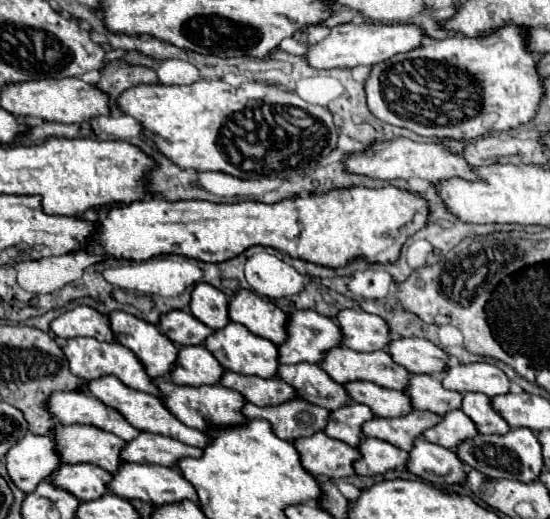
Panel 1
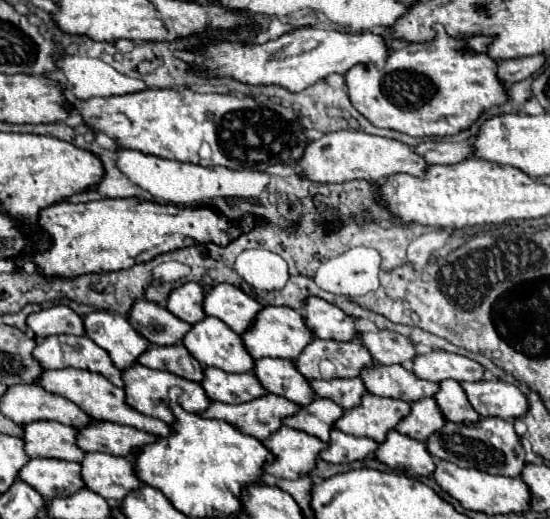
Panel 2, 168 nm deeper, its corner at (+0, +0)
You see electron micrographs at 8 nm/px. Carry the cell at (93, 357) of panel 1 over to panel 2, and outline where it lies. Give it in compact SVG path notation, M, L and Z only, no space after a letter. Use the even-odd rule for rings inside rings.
M46 336L34 348L34 360L42 368L80 368L102 374L114 386L122 386L118 380L118 368L110 364L110 356L98 348L88 336Z

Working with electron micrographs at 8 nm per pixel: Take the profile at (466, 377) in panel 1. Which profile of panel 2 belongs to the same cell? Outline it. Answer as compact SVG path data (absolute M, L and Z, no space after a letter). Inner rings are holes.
M432 350L430 354L416 354L412 360L412 372L430 382L438 380L482 380L482 366L466 356L458 356L446 350Z

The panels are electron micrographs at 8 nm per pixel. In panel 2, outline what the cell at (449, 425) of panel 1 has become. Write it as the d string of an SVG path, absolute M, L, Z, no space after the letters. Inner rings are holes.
M424 398L424 400L416 400L410 404L410 414L404 416L396 424L396 432L424 442L426 436L430 436L430 432L436 432L438 428L442 428L444 422L446 420L442 420L442 412L438 412L438 408L434 408L434 400Z

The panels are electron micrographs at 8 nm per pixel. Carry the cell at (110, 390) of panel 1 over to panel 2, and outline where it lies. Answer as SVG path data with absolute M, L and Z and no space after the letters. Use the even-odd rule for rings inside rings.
M62 368L62 370L42 370L36 382L46 392L72 400L76 406L80 406L92 418L110 420L110 422L124 424L124 426L134 426L134 428L144 430L154 436L158 436L158 434L166 436L166 422L162 422L158 418L142 416L140 412L134 412L134 408L126 408L126 404L122 404L122 388L116 388L104 376L98 376L94 372L86 372L86 370L76 370L76 368Z

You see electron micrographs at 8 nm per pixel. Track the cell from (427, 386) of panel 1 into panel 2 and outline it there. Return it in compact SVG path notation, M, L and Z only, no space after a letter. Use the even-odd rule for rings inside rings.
M400 364L364 368L360 372L360 378L368 392L374 392L374 394L386 396L386 398L404 400L404 402L432 398L434 388L438 388L438 384L420 380L418 376L414 376L414 372L410 372L408 368L404 368Z

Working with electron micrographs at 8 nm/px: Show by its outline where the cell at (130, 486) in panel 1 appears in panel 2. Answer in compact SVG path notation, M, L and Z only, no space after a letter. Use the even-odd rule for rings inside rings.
M86 452L80 462L84 486L106 500L122 500L134 488L140 488L138 476L130 472L130 458L104 452Z

